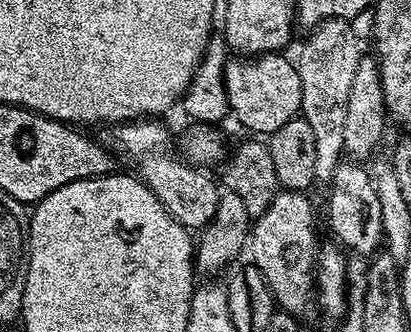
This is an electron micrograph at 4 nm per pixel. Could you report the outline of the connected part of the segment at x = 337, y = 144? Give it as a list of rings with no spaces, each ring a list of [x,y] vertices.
[[[345,18],[327,19],[309,33],[310,37],[296,56],[302,81],[300,115],[313,129],[314,143],[317,144],[317,158],[314,159],[316,181],[326,185],[331,182],[344,155],[343,123],[346,120],[351,84],[354,83],[354,74],[360,66],[362,43],[354,37],[351,22]]]

